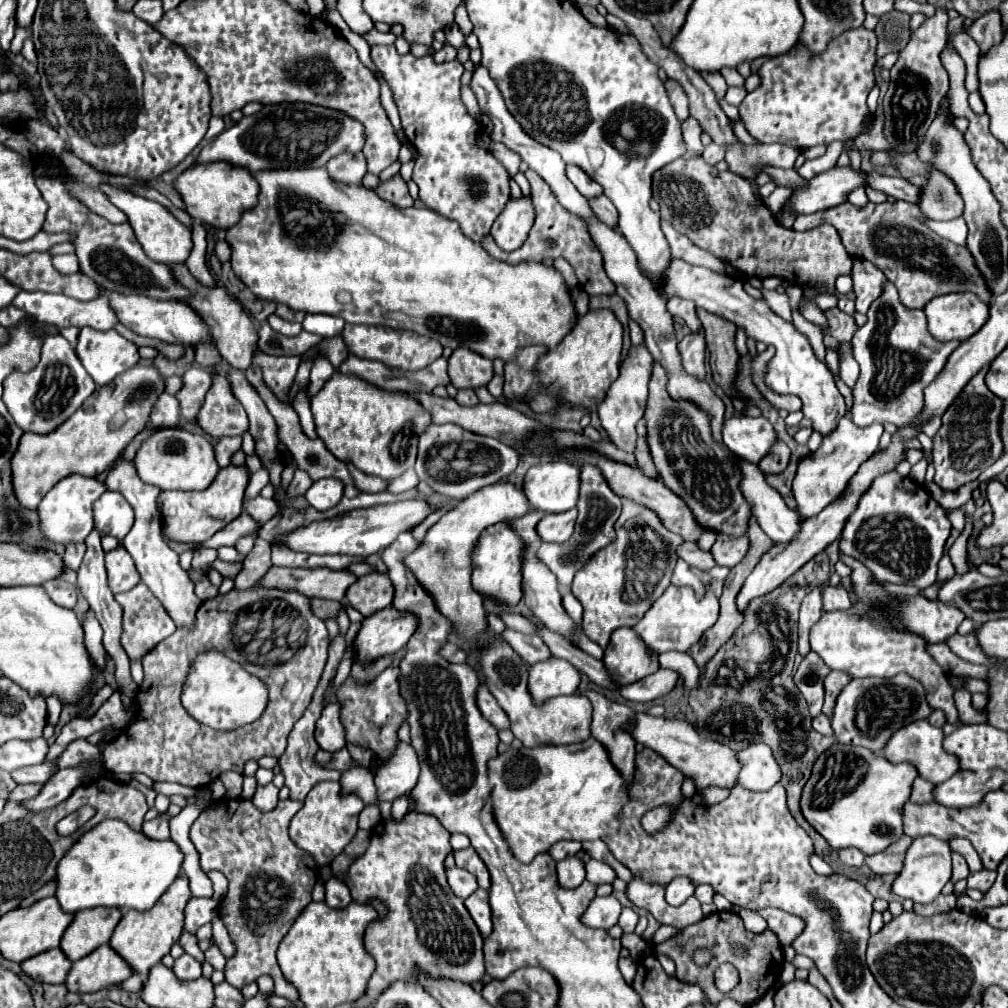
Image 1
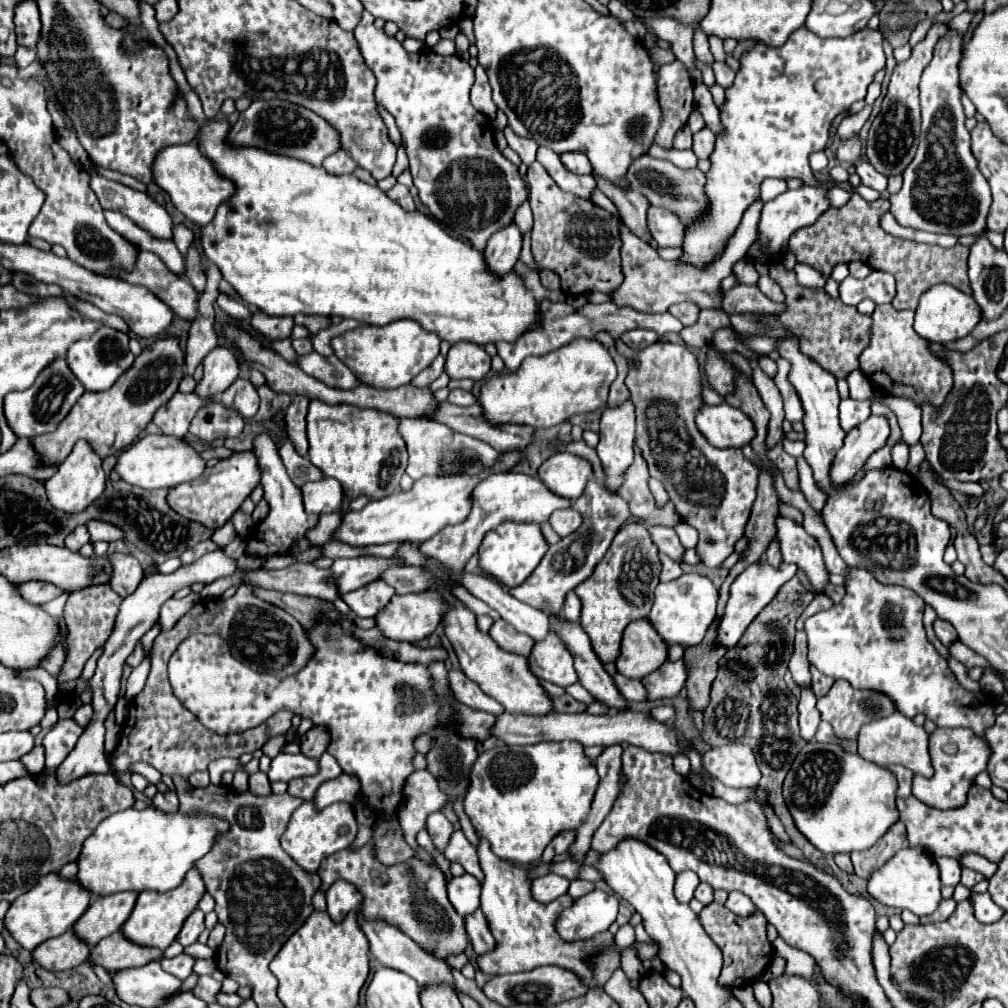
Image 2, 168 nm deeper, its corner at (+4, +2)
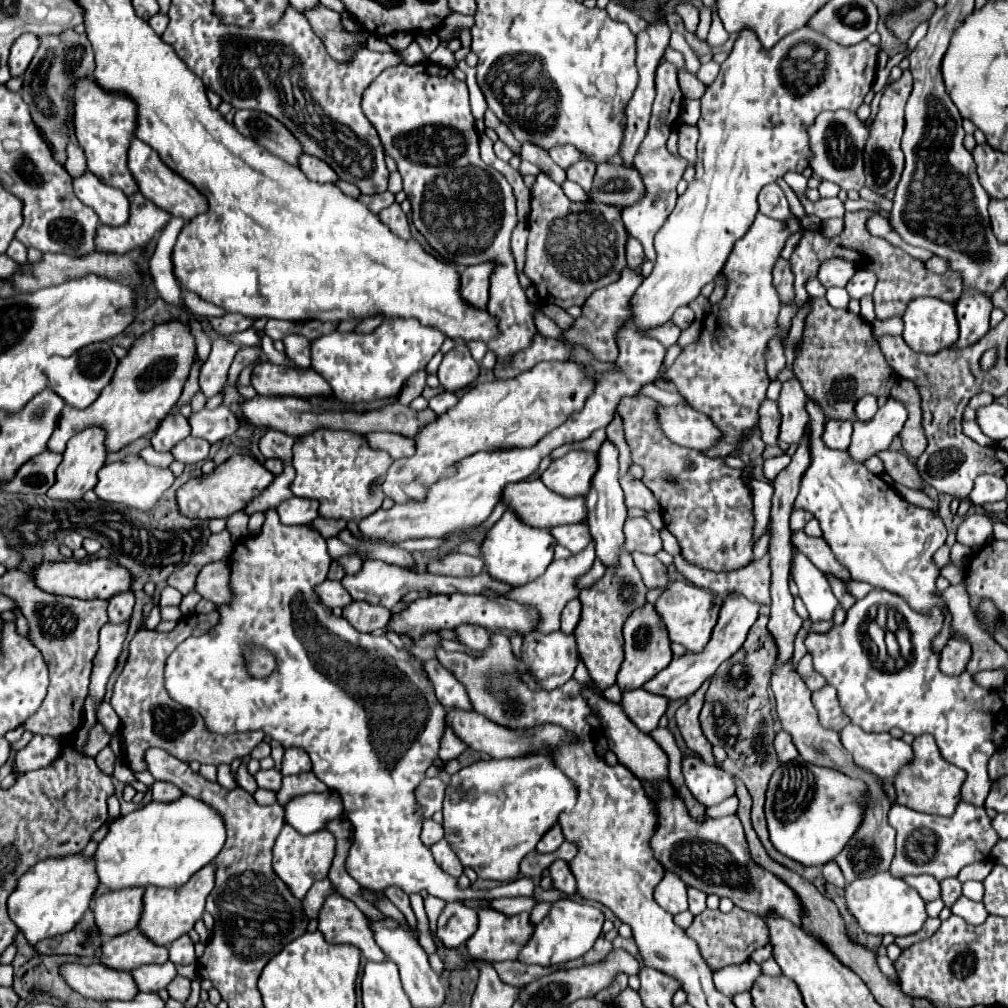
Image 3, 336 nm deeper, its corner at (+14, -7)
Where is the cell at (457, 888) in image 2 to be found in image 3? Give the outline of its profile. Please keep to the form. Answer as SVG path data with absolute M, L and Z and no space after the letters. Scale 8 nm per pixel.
M454 900L444 906L438 918L438 936L442 938L446 948L456 948L474 934L476 926L476 910L466 906L462 900Z

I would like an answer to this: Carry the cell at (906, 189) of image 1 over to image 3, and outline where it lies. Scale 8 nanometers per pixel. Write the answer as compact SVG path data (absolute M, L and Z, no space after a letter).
M834 110L822 112L810 126L810 146L814 150L814 158L810 168L822 180L830 180L844 190L862 190L864 188L864 160L862 148L868 138L868 126L856 118L854 112Z

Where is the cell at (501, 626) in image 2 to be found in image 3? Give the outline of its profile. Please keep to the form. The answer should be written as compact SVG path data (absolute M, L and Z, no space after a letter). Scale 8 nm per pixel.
M460 626L456 630L458 638L462 644L470 646L470 648L476 648L476 650L488 650L492 646L492 640L490 640L490 632L482 626Z

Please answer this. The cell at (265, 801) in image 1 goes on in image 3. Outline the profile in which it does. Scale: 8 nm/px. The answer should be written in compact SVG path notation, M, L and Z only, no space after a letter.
M242 764L240 766L240 770L238 770L238 778L236 778L236 782L238 782L238 786L240 788L244 788L246 792L250 792L250 794L254 794L256 792L256 782L254 782L254 776L250 776L248 772L246 772L246 766Z

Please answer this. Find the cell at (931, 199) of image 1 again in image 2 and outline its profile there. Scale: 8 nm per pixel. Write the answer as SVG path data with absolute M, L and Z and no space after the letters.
M950 29L948 35L940 37L936 43L934 57L930 65L922 73L920 81L920 107L922 107L922 125L920 125L920 145L914 161L904 171L902 189L890 197L890 211L902 227L932 231L932 233L952 233L956 237L962 235L978 235L986 229L988 209L992 205L990 185L986 177L978 169L978 161L970 151L970 131L966 129L966 115L962 107L962 91L958 85L958 61L964 33Z

